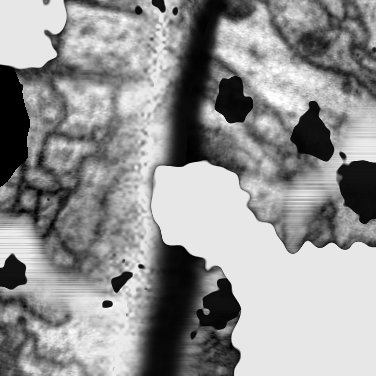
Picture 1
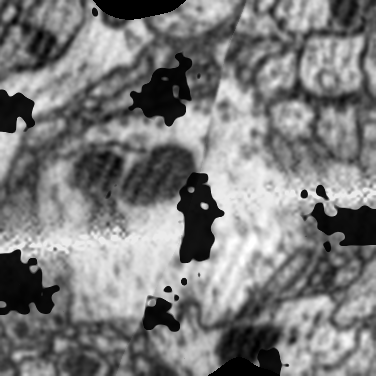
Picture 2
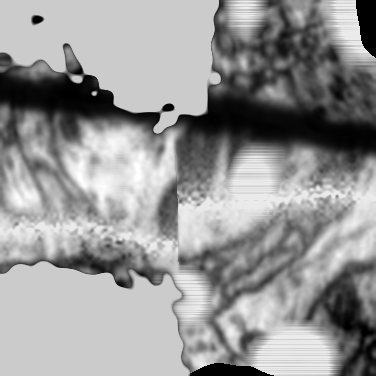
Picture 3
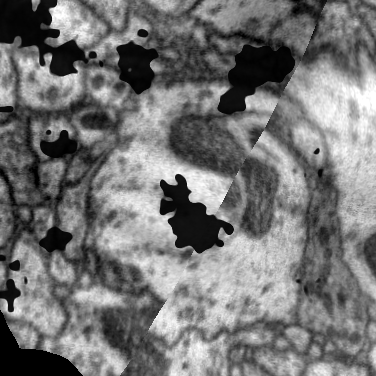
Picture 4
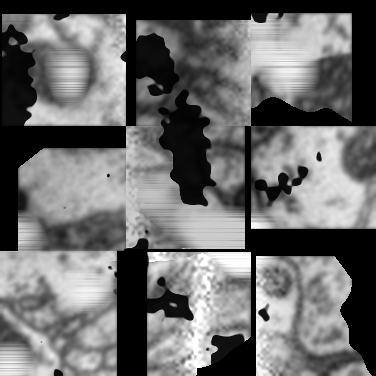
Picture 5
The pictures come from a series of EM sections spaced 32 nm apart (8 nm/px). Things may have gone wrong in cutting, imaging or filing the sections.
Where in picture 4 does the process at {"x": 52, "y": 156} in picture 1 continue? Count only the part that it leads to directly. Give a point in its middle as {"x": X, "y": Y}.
{"x": 50, "y": 174}

